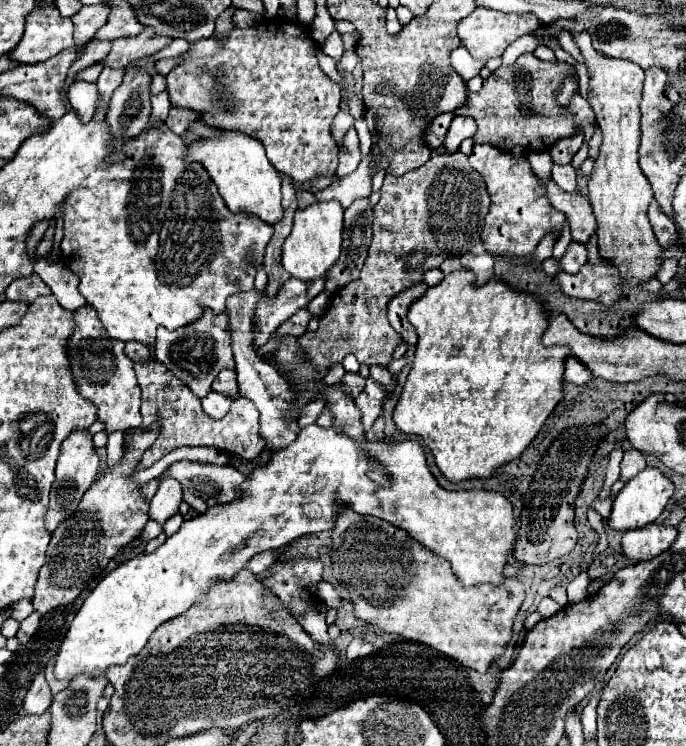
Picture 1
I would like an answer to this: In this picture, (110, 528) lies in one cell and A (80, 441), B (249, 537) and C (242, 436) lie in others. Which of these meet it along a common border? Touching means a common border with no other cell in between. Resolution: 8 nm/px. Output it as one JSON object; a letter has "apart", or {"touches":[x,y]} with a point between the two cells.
{"A":{"touches":[78,506]},"B":{"touches":[96,580]},"C":{"touches":[151,445]}}

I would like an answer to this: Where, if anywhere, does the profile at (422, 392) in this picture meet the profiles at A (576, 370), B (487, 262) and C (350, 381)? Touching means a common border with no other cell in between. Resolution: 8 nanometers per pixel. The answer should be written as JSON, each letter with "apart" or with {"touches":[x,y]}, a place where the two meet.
{"A":{"touches":[563,370]},"B":{"touches":[474,277]},"C":"apart"}

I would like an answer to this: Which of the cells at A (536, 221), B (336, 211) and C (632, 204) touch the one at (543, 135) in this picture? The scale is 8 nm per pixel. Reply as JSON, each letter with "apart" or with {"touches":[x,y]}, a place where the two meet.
{"A":{"touches":[493,146]},"B":"apart","C":{"touches":[592,111]}}

